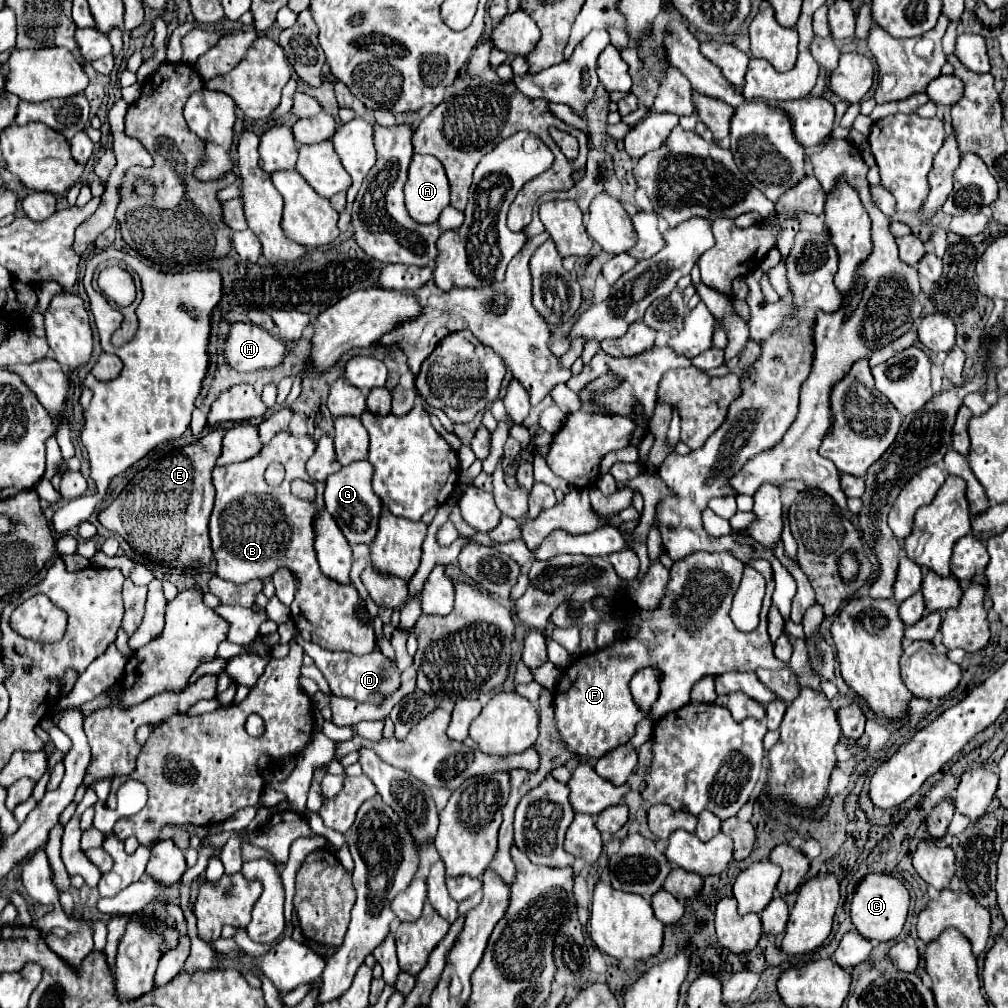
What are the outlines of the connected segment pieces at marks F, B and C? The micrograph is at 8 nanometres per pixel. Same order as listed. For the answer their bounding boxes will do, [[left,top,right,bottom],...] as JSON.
[[554,553,786,759],[210,431,376,655],[850,875,910,941]]

